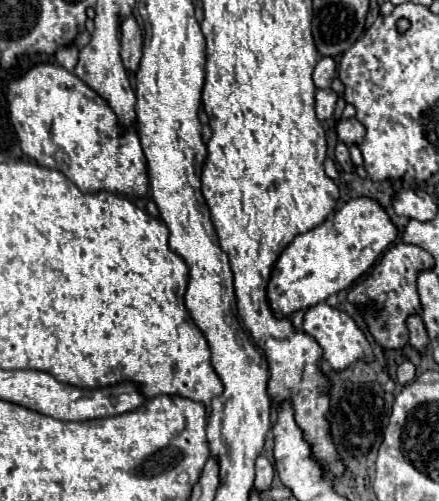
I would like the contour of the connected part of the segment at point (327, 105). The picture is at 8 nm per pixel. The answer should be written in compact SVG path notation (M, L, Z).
M324 88L324 90L316 90L316 116L318 120L328 120L334 114L336 108L336 92L332 88Z

